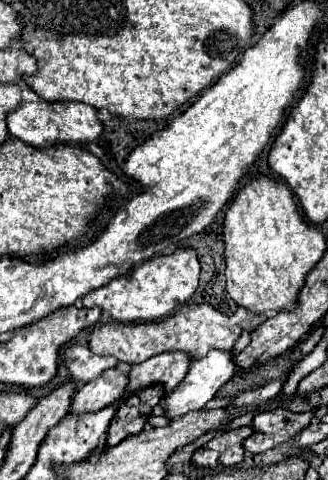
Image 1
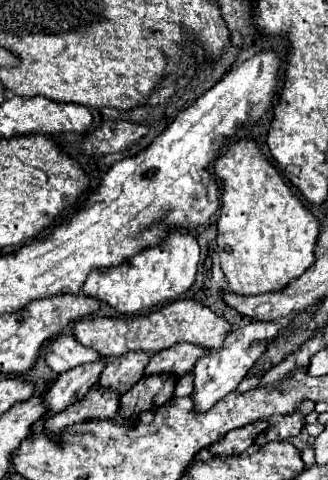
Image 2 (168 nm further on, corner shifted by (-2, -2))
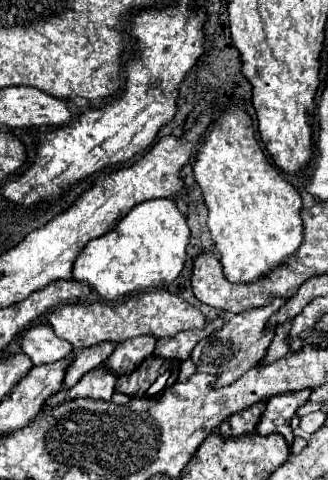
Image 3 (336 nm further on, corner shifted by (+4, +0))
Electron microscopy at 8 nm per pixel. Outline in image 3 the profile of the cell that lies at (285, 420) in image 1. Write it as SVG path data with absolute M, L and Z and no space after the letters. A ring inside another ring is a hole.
M310 390L272 396L266 402L266 410L262 412L256 432L260 436L268 436L268 434L276 432L276 434L282 434L288 442L292 442L294 434L290 428L290 420L296 414L296 410L308 402L308 396L310 396Z

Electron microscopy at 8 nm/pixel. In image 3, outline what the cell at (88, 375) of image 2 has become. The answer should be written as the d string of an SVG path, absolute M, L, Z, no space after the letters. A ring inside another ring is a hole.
M104 342L104 344L96 344L96 346L92 346L92 348L82 350L82 352L74 358L74 362L68 366L68 370L66 370L64 388L66 388L66 390L72 388L86 372L90 372L90 370L98 368L100 364L104 364L106 358L112 354L114 346L116 346L116 344L112 344L112 342Z

